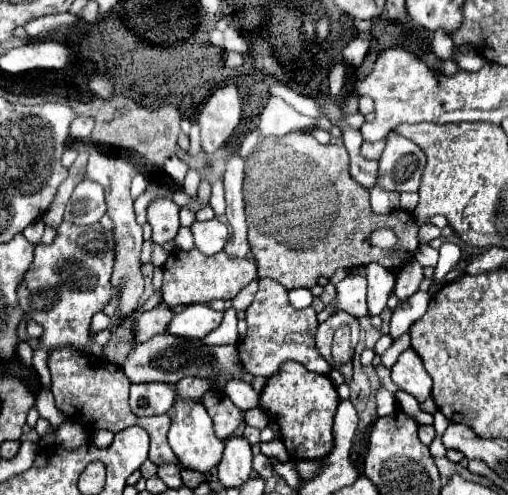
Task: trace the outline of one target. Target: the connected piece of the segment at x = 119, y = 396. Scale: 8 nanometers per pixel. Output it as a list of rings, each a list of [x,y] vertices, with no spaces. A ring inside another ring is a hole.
[[[55,347],[53,351],[49,351],[47,363],[51,369],[51,379],[53,379],[51,391],[53,391],[55,403],[65,413],[65,417],[69,417],[71,421],[79,421],[89,431],[109,429],[113,433],[119,433],[131,425],[139,425],[151,437],[149,459],[155,465],[177,461],[177,457],[173,455],[167,443],[167,433],[165,433],[165,427],[169,427],[169,415],[155,415],[155,417],[133,415],[129,407],[131,381],[117,365],[105,361],[103,357],[77,355],[77,351],[69,351],[69,347]]]

